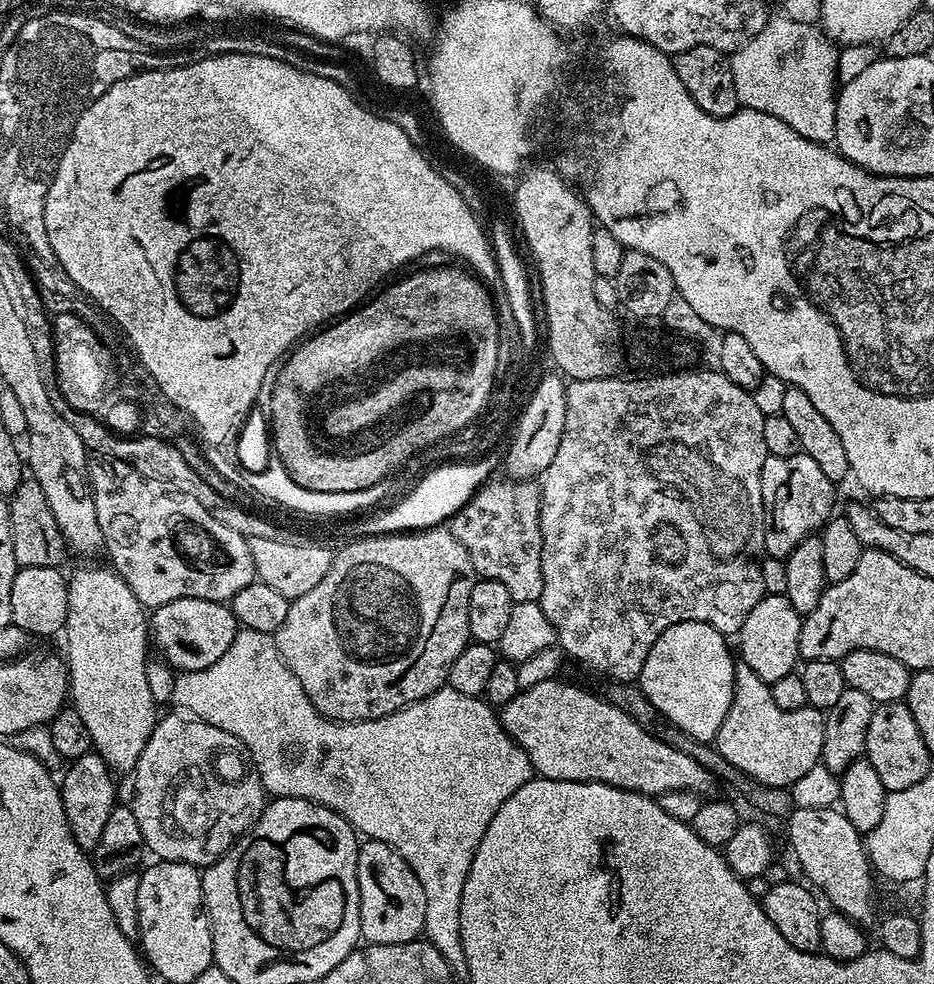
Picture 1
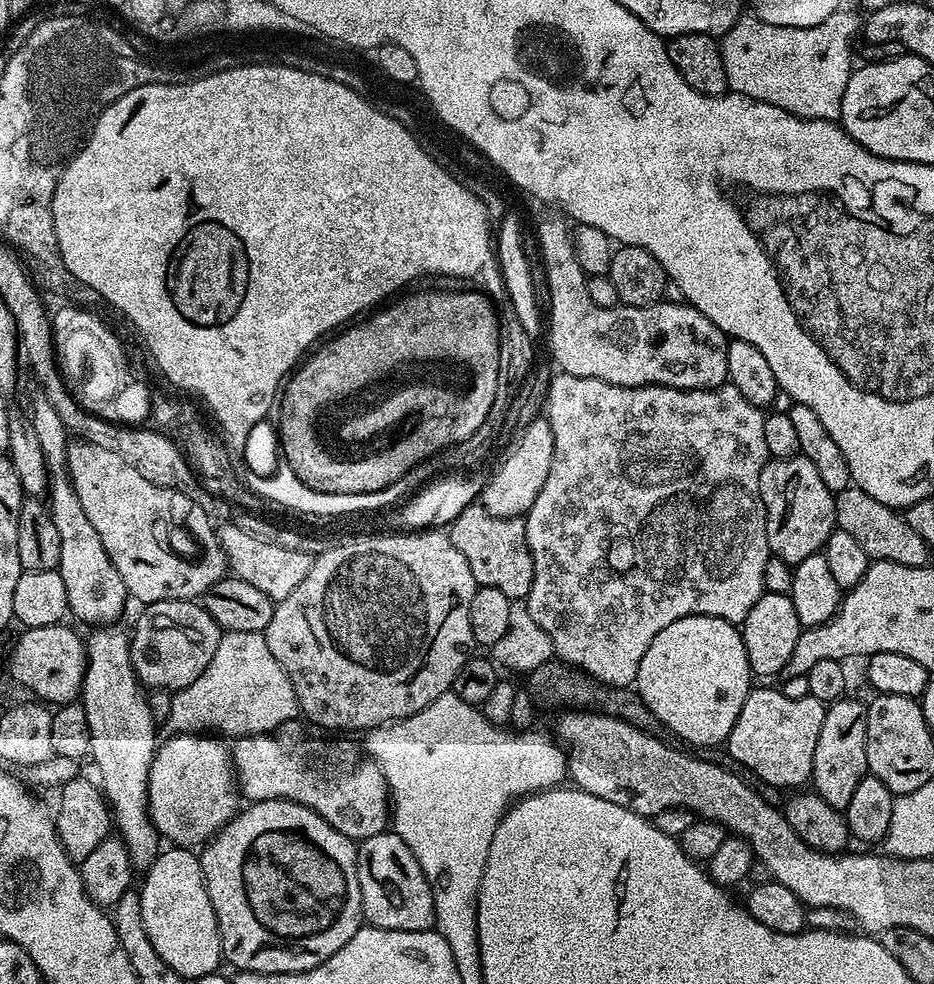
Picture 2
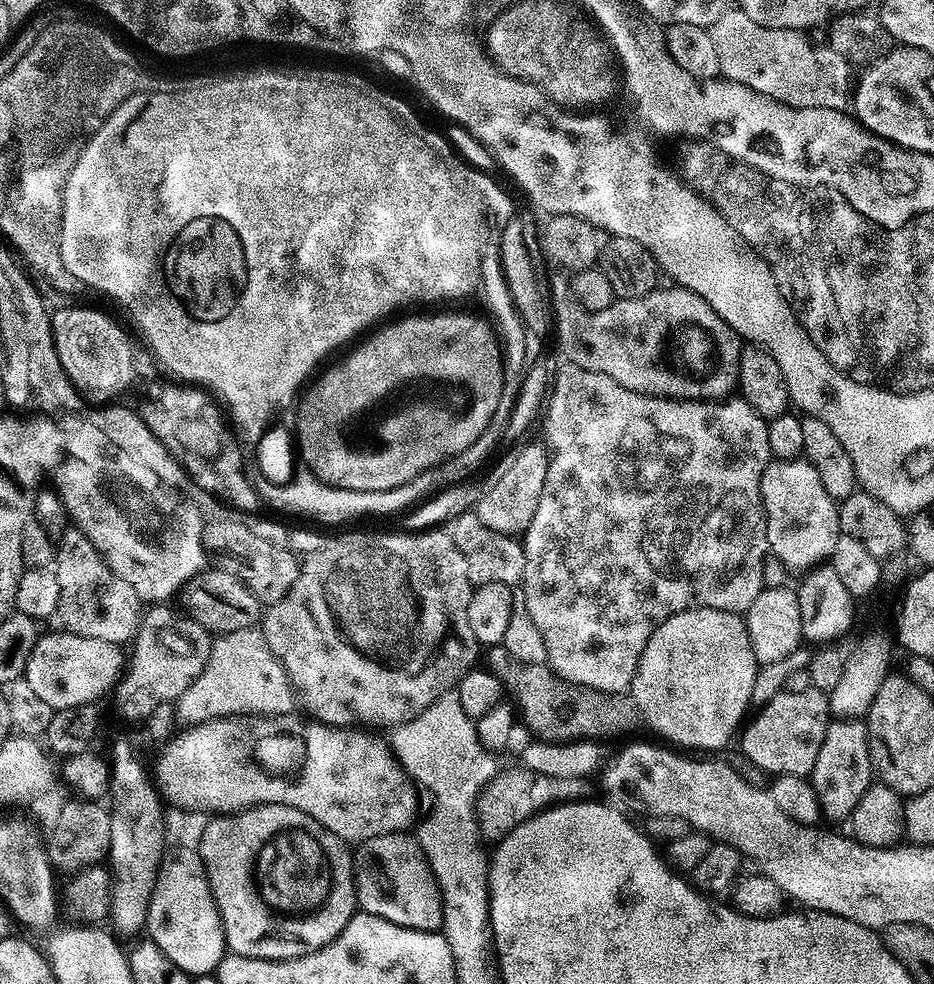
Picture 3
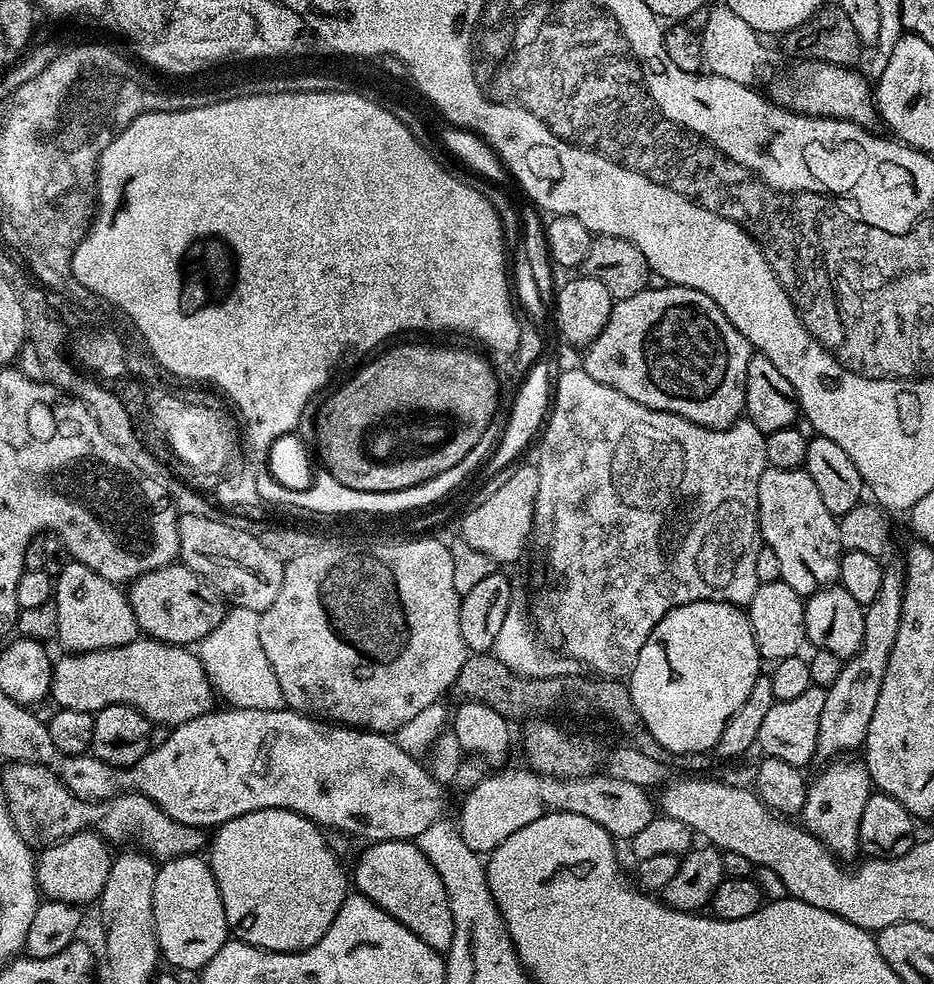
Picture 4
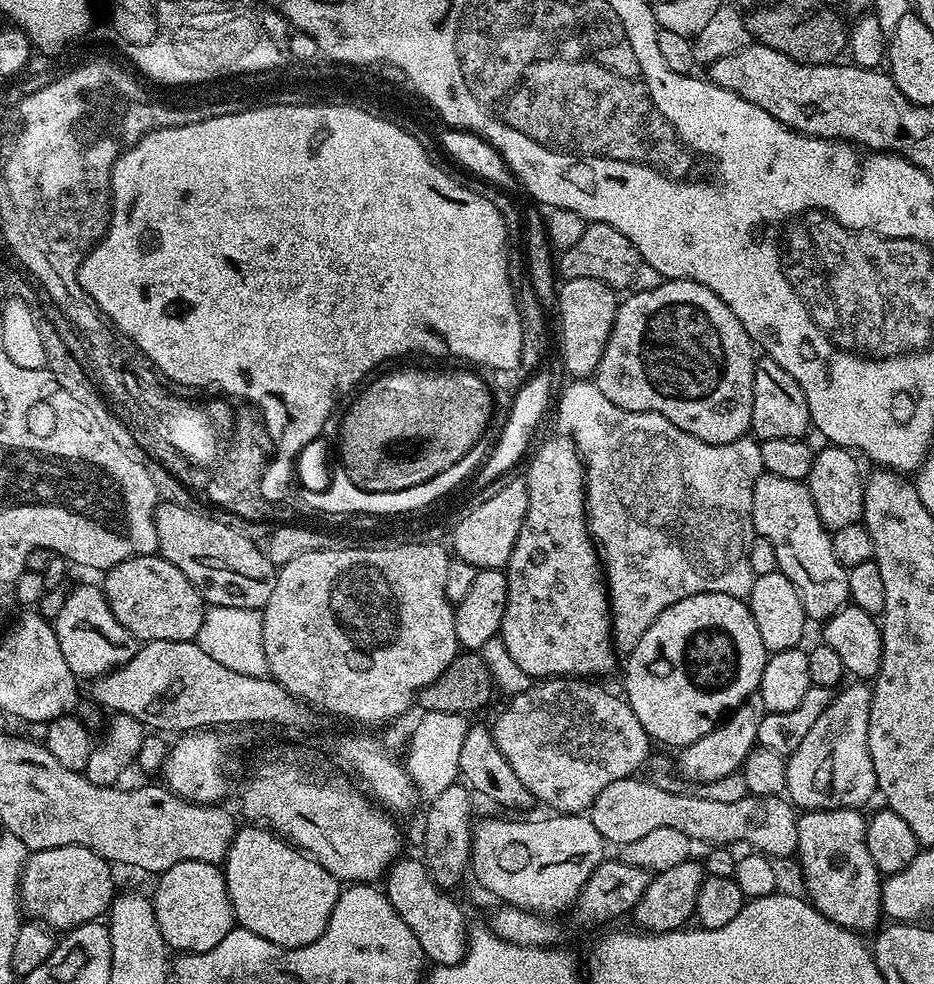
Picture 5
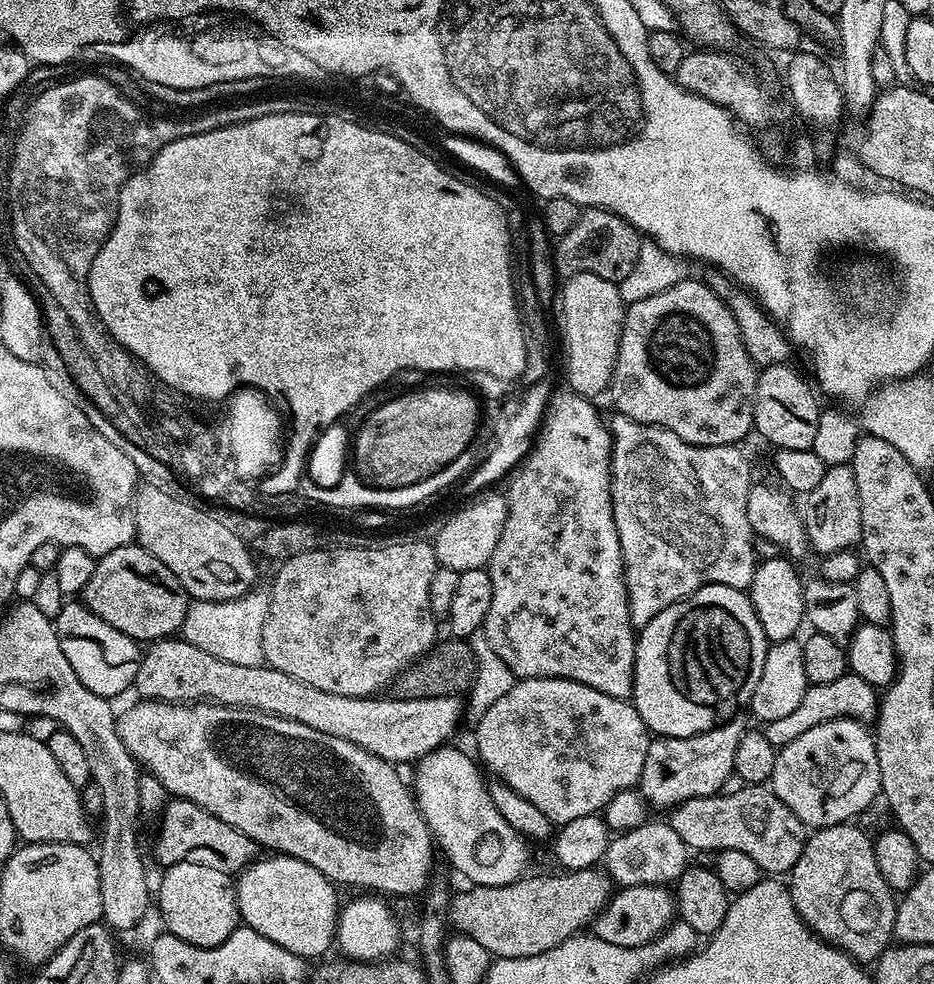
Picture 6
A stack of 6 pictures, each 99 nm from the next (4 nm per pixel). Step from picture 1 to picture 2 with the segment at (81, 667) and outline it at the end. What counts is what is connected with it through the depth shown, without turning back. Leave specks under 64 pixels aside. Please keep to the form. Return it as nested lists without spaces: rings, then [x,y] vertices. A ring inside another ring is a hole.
[[[100,626],[86,640],[88,650],[88,668],[84,672],[82,703],[86,710],[86,722],[90,722],[90,760],[96,763],[95,775],[108,801],[110,815],[114,821],[115,831],[130,854],[133,869],[147,870],[154,858],[162,850],[162,837],[156,831],[148,812],[148,779],[150,778],[151,762],[156,754],[158,739],[156,729],[158,723],[152,716],[148,705],[148,696],[136,677],[136,671],[130,658],[130,636],[127,631],[119,632],[116,626]]]

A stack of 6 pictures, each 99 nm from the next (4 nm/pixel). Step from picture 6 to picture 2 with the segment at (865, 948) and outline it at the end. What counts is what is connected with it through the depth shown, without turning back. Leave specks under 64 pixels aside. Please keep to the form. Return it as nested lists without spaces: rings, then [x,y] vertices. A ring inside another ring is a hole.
[[[841,698],[833,700],[824,710],[822,731],[818,733],[818,746],[814,750],[811,787],[831,808],[847,809],[850,798],[860,779],[869,775],[866,762],[866,718],[865,701]]]

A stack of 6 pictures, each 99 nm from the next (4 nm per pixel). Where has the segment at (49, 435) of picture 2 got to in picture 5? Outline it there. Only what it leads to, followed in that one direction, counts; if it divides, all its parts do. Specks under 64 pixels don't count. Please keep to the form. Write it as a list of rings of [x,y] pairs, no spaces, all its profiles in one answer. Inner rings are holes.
[[[80,584],[76,589],[73,587],[66,598],[66,606],[62,606],[56,615],[54,627],[66,665],[77,678],[95,678],[113,672],[130,662],[138,647],[136,636],[130,634],[118,618],[114,618],[114,610],[110,610],[106,602],[103,587],[97,585],[96,588],[92,584]]]

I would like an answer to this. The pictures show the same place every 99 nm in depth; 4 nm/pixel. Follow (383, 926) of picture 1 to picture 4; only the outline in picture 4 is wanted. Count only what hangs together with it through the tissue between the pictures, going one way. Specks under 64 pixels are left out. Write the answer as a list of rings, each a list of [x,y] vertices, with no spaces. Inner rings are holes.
[[[377,840],[360,856],[354,872],[354,888],[357,893],[377,904],[390,914],[406,930],[413,932],[426,946],[441,954],[447,953],[454,942],[454,918],[450,914],[450,902],[438,870],[422,854],[419,843],[411,840]]]

